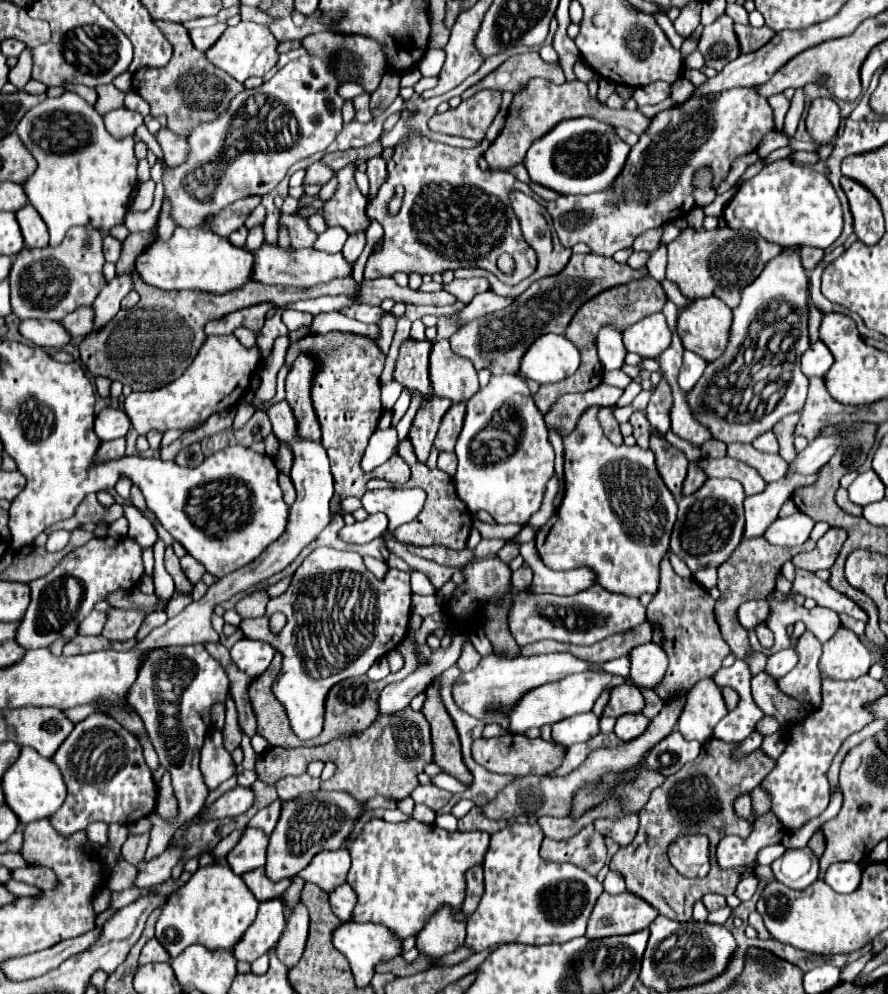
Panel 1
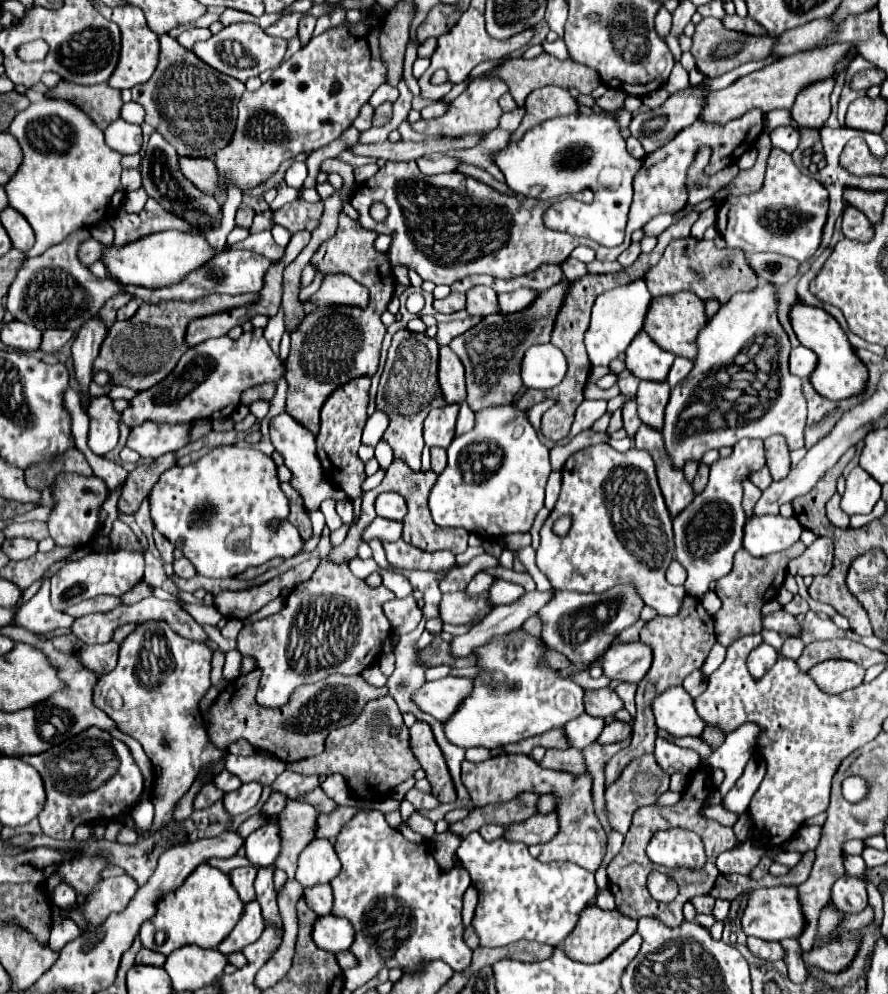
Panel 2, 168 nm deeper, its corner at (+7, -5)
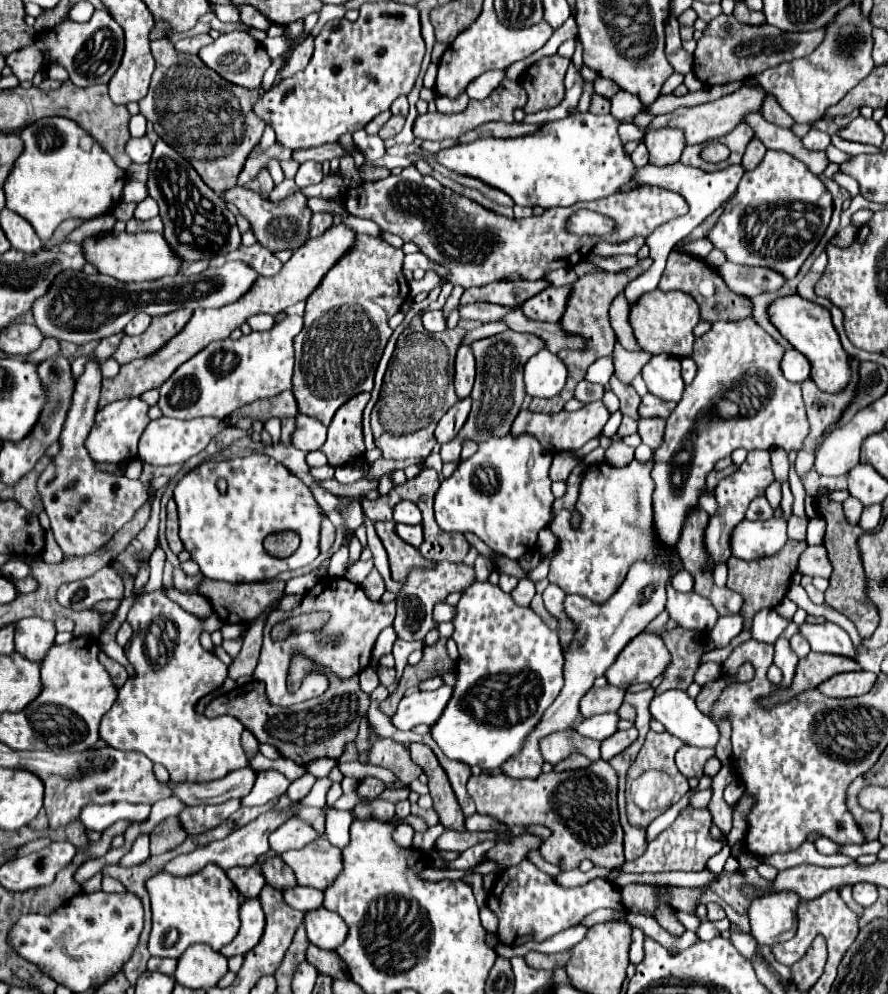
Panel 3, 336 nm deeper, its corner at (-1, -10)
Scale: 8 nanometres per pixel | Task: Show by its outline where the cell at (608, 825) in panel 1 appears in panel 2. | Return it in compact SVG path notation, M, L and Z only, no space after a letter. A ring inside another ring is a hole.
M643 754L643 756L635 758L633 762L629 762L623 768L623 772L619 774L619 778L613 782L613 786L607 788L607 792L605 792L607 816L609 816L609 822L615 828L615 832L627 834L635 810L645 804L655 804L655 800L657 800L657 796L641 798L629 790L629 782L633 780L635 772L639 772L639 770L653 770L661 778L663 790L669 788L669 774L665 770L659 770L659 764L655 762L653 754Z

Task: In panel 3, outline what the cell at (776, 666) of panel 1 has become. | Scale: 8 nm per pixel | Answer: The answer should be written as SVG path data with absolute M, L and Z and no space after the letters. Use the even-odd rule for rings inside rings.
M797 633L797 635L793 635L789 643L791 643L791 649L797 653L797 657L799 657L799 659L803 659L803 657L811 651L811 649L809 649L809 643L807 643L799 633Z

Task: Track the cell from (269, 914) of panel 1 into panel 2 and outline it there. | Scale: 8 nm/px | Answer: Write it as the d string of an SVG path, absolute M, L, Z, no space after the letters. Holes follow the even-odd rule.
M255 900L247 902L237 926L219 944L219 952L223 952L225 956L231 954L231 952L241 952L245 946L259 940L259 936L263 932L263 926L265 924L263 924L263 916L261 916L261 906Z

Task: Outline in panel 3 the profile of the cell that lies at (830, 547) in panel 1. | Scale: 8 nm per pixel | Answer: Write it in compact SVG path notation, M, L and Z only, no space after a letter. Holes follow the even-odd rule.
M823 545L817 547L807 547L807 551L803 551L803 555L799 557L799 567L797 571L801 575L809 575L809 577L823 577L829 579L833 573L831 561L827 557L827 549Z

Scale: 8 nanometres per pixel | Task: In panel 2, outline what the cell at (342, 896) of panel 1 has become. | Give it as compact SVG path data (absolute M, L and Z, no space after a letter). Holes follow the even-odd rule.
M313 886L313 888L305 888L303 898L307 902L307 906L315 912L315 914L331 914L331 906L333 906L333 894L331 894L331 886Z

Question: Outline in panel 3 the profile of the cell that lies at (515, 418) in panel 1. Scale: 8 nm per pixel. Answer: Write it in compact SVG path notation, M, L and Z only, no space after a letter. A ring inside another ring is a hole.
M503 435L503 437L489 437L487 441L479 443L479 449L473 457L459 463L455 473L443 479L437 495L435 495L435 521L447 533L475 533L483 539L495 553L505 555L509 559L521 559L527 551L535 549L539 529L549 525L551 505L555 501L551 493L551 467L553 455L547 453L541 443L533 435Z

